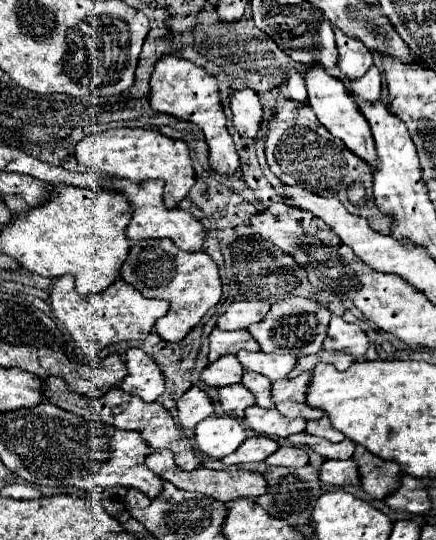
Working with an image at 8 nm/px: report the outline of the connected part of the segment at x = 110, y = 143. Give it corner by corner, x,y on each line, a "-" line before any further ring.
117,127
117,129
109,129
103,133
85,137
75,147
75,159
87,169
101,171
111,177
127,177
133,181
163,179
165,181
163,201
167,209
175,209
195,183
195,171
191,167
189,149
185,141
169,139
153,129

